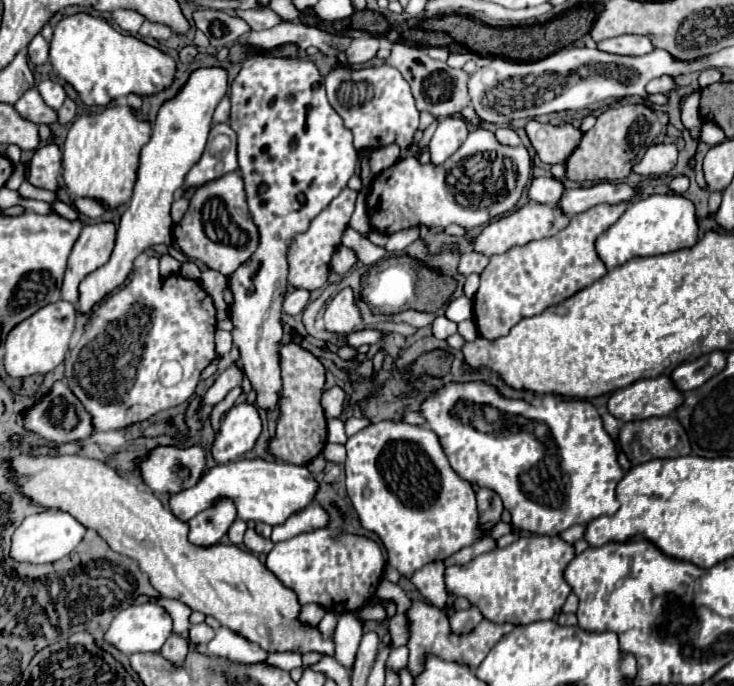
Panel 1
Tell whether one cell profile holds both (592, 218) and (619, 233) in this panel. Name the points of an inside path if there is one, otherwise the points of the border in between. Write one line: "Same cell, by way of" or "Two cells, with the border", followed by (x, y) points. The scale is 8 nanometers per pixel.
Two cells, with the border (608, 270), (597, 253), (596, 240), (619, 220), (619, 217), (627, 211), (629, 203)

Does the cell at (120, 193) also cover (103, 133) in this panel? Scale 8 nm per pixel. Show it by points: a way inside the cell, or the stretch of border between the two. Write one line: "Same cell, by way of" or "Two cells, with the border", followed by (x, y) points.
Same cell, by way of (110, 166)

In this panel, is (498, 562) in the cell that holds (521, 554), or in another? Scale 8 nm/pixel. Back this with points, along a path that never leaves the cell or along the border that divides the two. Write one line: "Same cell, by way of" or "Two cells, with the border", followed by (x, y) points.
Same cell, by way of (516, 550)

